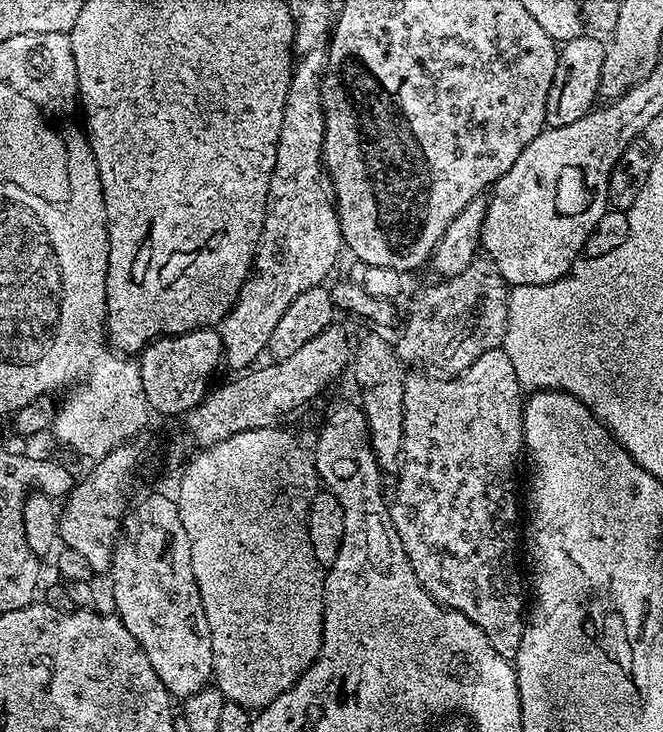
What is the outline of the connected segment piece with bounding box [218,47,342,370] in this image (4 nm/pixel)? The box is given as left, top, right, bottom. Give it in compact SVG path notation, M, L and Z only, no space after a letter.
M323 47L310 50L310 54L299 57L295 61L292 70L292 81L288 87L288 97L286 98L286 106L284 107L284 117L282 118L282 130L278 138L278 146L276 147L276 161L274 162L274 174L270 178L270 190L268 191L268 213L264 219L264 229L260 235L260 245L256 248L256 258L254 267L248 277L247 282L240 288L240 296L236 299L236 304L229 310L227 316L224 317L219 325L218 331L222 342L224 343L224 358L227 367L240 368L236 370L247 370L261 359L260 351L263 353L267 349L270 342L270 334L274 334L274 326L278 326L278 321L282 319L282 314L286 314L286 310L290 306L290 302L294 302L294 298L298 298L298 294L302 294L311 288L321 287L325 283L324 279L332 272L332 267L336 264L336 259L340 256L340 248L342 252L342 237L340 234L340 213L334 203L334 188L330 183L329 173L324 167L324 132L328 129L329 121L324 120L324 92L326 93L326 84L322 77L328 70L328 53Z

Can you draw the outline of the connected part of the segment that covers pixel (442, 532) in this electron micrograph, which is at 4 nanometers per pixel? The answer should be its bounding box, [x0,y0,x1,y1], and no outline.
[390,347,526,661]

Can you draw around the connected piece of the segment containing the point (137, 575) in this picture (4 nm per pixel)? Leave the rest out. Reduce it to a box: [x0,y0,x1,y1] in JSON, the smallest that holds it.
[112,500,214,698]

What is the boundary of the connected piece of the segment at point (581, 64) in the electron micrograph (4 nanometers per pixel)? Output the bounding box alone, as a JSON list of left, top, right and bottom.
[545,34,605,128]

